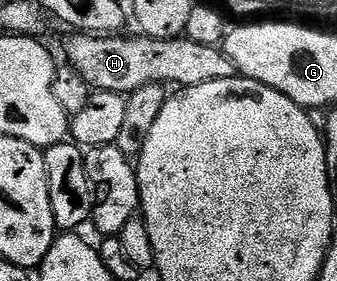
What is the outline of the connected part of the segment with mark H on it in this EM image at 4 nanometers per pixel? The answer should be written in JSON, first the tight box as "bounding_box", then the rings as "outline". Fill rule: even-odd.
{"bounding_box":[65,31,238,95],"outline":[[[80,31],[72,34],[65,53],[69,56],[68,64],[94,90],[103,93],[124,93],[131,95],[141,87],[148,85],[163,85],[166,87],[188,87],[199,83],[215,83],[215,79],[231,79],[238,76],[235,63],[226,55],[224,48],[203,47],[199,43],[188,39],[178,39],[176,41],[164,41],[163,39],[151,39],[144,35],[137,37],[125,37],[126,35],[94,35]]]}

